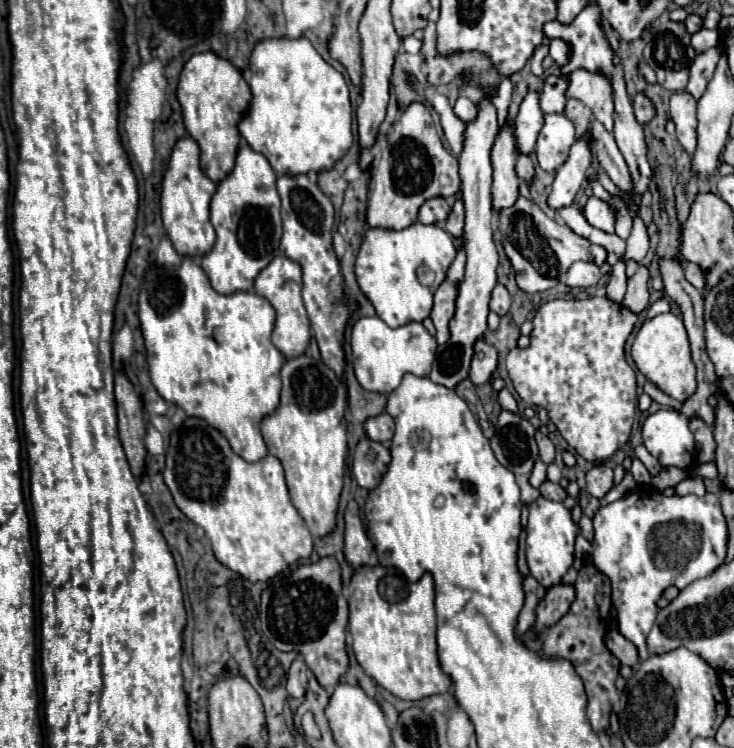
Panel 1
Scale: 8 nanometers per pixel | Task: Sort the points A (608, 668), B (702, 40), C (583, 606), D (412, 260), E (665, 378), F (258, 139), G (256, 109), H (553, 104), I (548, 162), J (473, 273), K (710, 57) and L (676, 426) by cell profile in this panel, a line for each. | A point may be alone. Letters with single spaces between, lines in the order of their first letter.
A C
B
D
E
F G
H
I
J
K
L

